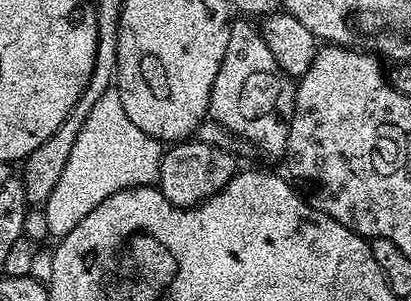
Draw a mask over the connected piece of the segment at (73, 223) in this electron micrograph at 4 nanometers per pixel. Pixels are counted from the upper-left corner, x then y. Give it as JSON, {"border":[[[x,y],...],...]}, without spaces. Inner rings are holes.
{"border":[[[108,89],[82,123],[66,167],[48,201],[42,205],[49,236],[59,239],[69,234],[86,215],[90,215],[90,211],[94,211],[94,207],[98,207],[98,203],[108,201],[110,195],[118,191],[132,191],[137,185],[155,186],[160,180],[164,151],[161,142],[146,135],[146,131],[138,128],[130,115],[126,115],[120,90]]]}

